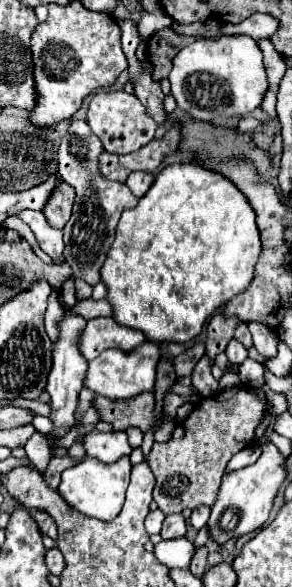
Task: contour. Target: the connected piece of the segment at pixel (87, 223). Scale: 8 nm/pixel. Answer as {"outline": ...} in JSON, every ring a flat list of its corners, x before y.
{"outline":[[71,121,67,135,59,145,59,173,61,179,75,187,77,197,73,205,73,215,65,225,65,251,63,257,71,265,73,275,81,277,89,285,97,285,101,281,101,265,105,263,105,255,109,253,115,237,115,227,125,209,133,209,137,205,137,197,129,191,125,183,113,183,103,179,97,173,97,157,103,151,101,141,97,141,95,133,89,129,87,121]]}

